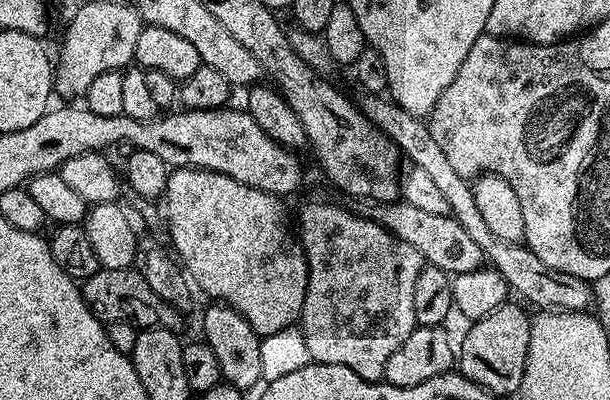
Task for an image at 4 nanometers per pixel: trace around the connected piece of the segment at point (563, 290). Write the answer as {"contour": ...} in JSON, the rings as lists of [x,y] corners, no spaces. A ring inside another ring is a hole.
{"contour":[[[363,94],[360,97],[360,100],[357,100],[359,111],[366,116],[370,124],[375,125],[399,149],[406,159],[407,156],[411,159],[410,163],[414,167],[425,170],[425,174],[429,174],[429,179],[441,189],[441,194],[445,194],[445,200],[451,207],[450,215],[481,246],[481,250],[486,256],[486,263],[498,270],[501,278],[505,278],[508,289],[514,295],[516,292],[517,295],[524,296],[524,298],[519,298],[526,301],[528,305],[536,304],[536,309],[539,310],[585,312],[592,307],[593,288],[588,281],[573,278],[573,274],[561,274],[561,270],[553,270],[549,266],[545,266],[545,262],[541,262],[541,258],[537,258],[537,254],[528,250],[526,243],[505,242],[505,238],[497,238],[497,234],[493,234],[493,230],[489,230],[485,218],[481,218],[481,210],[477,210],[472,185],[465,178],[461,178],[461,174],[457,174],[457,170],[453,170],[449,158],[445,158],[441,146],[433,139],[430,127],[422,119],[409,114],[386,95]]]}

